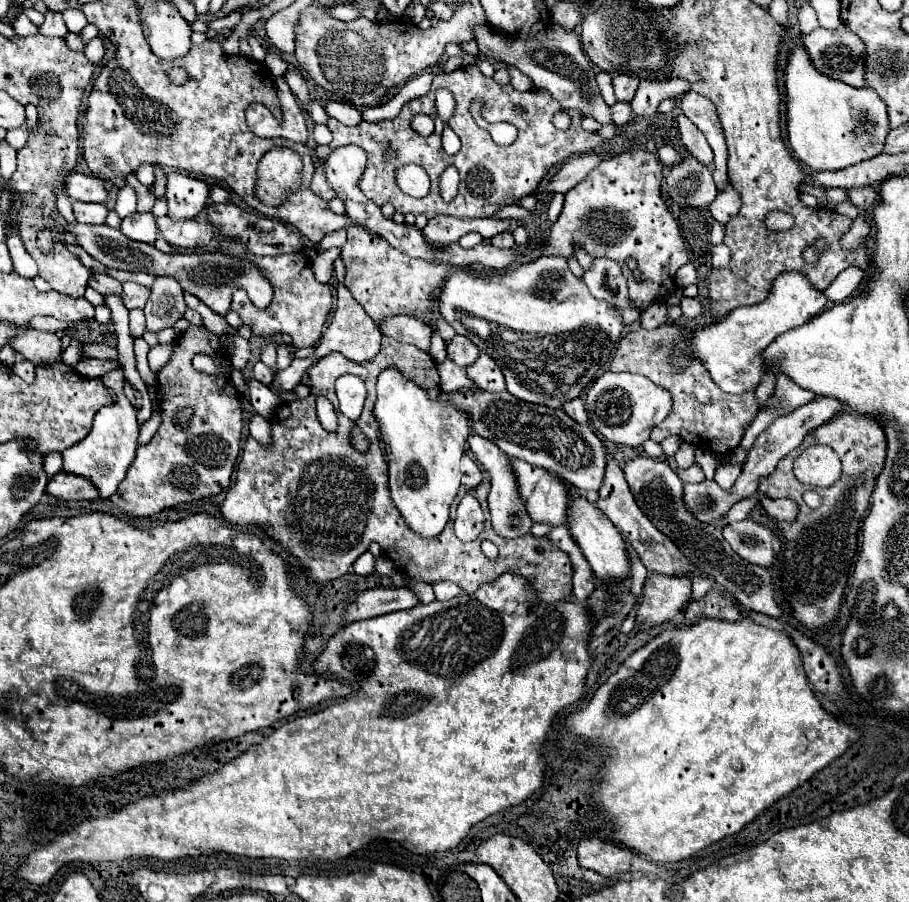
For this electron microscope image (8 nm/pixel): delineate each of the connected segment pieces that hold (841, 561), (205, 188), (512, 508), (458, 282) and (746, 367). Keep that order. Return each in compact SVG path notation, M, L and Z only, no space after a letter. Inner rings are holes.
M847 410L843 412L843 416L837 416L829 424L819 426L817 430L809 432L803 444L791 454L787 454L779 462L777 470L769 478L761 480L759 484L759 492L763 496L791 498L799 506L799 514L791 524L775 522L783 540L779 588L785 592L785 600L789 602L793 610L793 618L809 630L829 624L839 612L843 592L845 592L845 586L847 586L847 580L849 580L849 574L857 556L857 548L859 548L859 526L867 512L867 506L875 488L875 480L879 472L883 470L885 452L887 452L887 442L885 442L885 434L879 422L869 416L861 416L857 412L851 414L851 410ZM814 444L831 446L843 464L841 478L829 488L805 486L791 472L793 460L803 450ZM805 490L819 492L819 496L823 498L819 508L811 510L809 506L805 506L803 502Z
M171 172L167 174L167 200L167 214L171 220L195 218L209 200L209 184L197 178L181 176L179 172Z
M471 434L469 440L467 440L473 456L483 464L483 468L491 474L491 492L489 492L489 512L491 512L491 522L493 522L493 530L503 536L503 538L517 538L517 536L525 536L533 522L531 518L527 516L525 512L525 502L519 498L519 490L517 490L517 482L515 482L515 474L509 466L509 458L495 446L491 444L489 440L477 436L477 434Z
M543 256L535 262L505 272L475 274L471 270L455 270L441 286L441 292L437 294L437 306L441 316L453 326L455 334L469 336L485 354L497 360L497 366L503 370L509 394L531 404L545 404L549 408L563 408L565 402L577 398L595 380L601 368L607 366L609 356L613 354L613 348L623 332L621 314L611 304L593 298L585 282L569 272L567 260L563 256L547 256L547 258ZM461 312L475 318L483 318L493 328L499 326L503 330L513 330L521 334L525 332L533 334L535 338L489 336L487 340L483 340L477 334L471 334L461 324Z
M783 272L783 274L779 274L779 276L775 278L775 282L773 282L773 286L771 286L771 290L769 290L769 296L767 296L763 302L759 302L759 304L755 304L755 306L739 306L739 308L735 308L725 320L721 320L719 324L711 324L711 326L707 326L707 328L703 328L703 330L697 330L697 332L689 338L689 342L681 342L681 344L675 348L675 352L673 352L673 362L685 366L685 364L691 360L691 356L697 356L697 358L707 366L711 378L715 380L715 384L721 386L723 392L729 392L729 394L743 394L743 392L749 392L749 390L753 390L753 388L759 384L759 380L761 380L761 376L763 376L763 372L765 372L765 368L761 368L761 350L765 350L779 334L787 332L787 330L791 330L791 328L797 328L797 326L809 322L813 316L821 314L823 308L825 308L825 304L827 304L825 294L819 292L819 290L809 282L809 278L807 278L803 272L787 272L787 274Z

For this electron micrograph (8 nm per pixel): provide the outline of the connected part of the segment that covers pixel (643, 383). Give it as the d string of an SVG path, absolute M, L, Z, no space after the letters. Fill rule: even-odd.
M605 372L595 380L585 398L585 408L591 426L605 440L611 440L615 444L625 444L631 448L641 446L649 438L651 428L655 428L669 416L671 406L673 406L671 394L639 374Z

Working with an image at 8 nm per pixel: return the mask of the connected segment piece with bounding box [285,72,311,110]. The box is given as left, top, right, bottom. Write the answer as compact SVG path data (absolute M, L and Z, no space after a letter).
M287 72L285 74L285 80L287 80L287 84L289 84L289 88L291 88L291 92L297 96L297 100L301 102L301 108L303 110L307 110L307 106L309 106L309 90L307 90L307 82L303 80L303 76L301 74L297 74L297 72Z

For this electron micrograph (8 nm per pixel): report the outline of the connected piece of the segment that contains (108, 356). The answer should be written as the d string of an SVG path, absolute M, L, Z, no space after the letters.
M83 344L81 346L83 358L103 358L103 360L117 360L117 350L105 344Z

